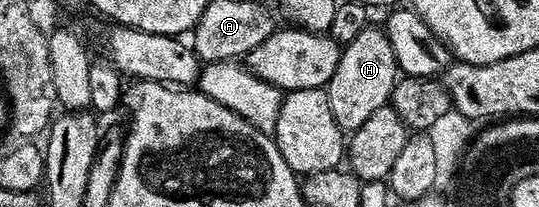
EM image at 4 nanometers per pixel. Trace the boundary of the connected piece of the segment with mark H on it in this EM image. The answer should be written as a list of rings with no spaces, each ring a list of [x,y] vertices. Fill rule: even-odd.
[[[367,24],[350,42],[342,46],[340,64],[332,72],[332,80],[325,86],[328,104],[332,104],[332,116],[343,132],[353,132],[376,112],[376,108],[387,105],[390,93],[400,77],[396,52],[388,40],[385,29]]]

